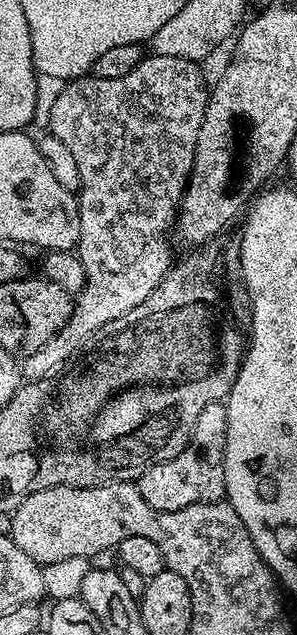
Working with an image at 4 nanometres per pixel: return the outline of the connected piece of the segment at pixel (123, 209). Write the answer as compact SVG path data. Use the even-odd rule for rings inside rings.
M147 55L140 60L133 71L129 71L129 75L121 75L118 79L101 79L94 75L76 77L74 81L66 82L60 88L63 90L56 95L55 102L51 105L51 129L49 129L49 133L50 136L61 139L61 143L65 143L65 147L69 147L70 153L73 154L73 159L77 162L77 171L79 172L79 190L77 193L79 203L79 243L77 252L81 263L85 267L85 279L87 282L85 287L81 287L79 293L74 294L73 312L65 323L65 327L61 327L61 331L57 331L57 335L53 335L53 339L49 339L49 343L45 343L45 347L37 347L37 351L26 354L22 358L21 373L27 381L40 381L60 372L90 342L97 330L105 327L105 323L109 323L113 319L121 319L121 315L133 311L133 307L137 307L137 303L145 303L147 296L163 282L163 278L167 276L172 268L171 245L167 242L167 232L169 234L172 232L179 200L183 198L183 188L187 186L191 176L193 155L197 147L197 131L205 119L205 107L209 96L208 82L203 82L203 73L199 69L202 68L196 62L187 61L184 57Z

